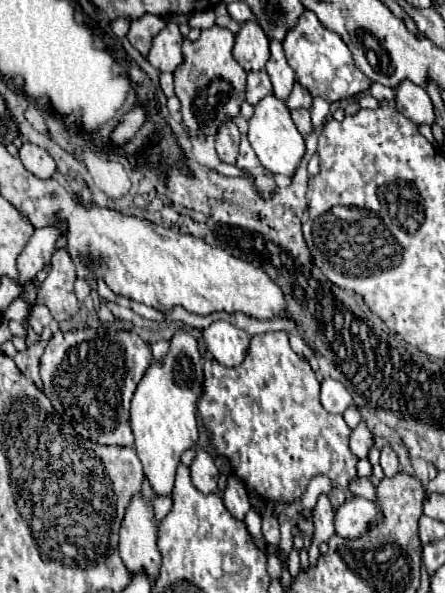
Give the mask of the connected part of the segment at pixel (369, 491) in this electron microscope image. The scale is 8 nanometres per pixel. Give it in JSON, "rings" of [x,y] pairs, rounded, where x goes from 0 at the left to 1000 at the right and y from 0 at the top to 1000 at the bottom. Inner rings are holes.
{"rings":[[[816,804],[798,808],[798,811],[784,818],[784,825],[789,825],[793,831],[802,831],[807,838],[820,838],[820,841],[829,841],[829,845],[843,845],[843,818],[838,818],[829,808],[816,808]]]}

